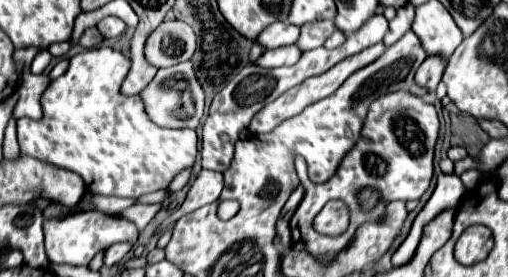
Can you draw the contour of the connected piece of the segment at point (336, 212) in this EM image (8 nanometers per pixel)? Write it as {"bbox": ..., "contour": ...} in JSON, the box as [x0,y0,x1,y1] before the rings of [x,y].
{"bbox":[313,200,349,236],"contour":[[[339,200],[327,202],[327,206],[323,206],[323,210],[313,220],[315,232],[325,236],[341,236],[347,230],[347,226],[349,226],[349,212],[345,204]]]}

